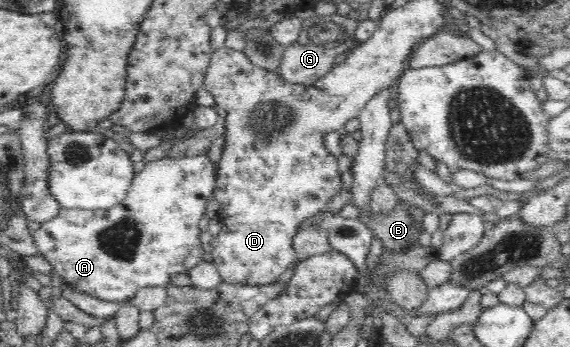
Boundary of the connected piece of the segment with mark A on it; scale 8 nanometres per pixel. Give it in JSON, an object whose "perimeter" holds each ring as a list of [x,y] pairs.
{"perimeter":[[[166,155],[146,162],[143,170],[134,174],[134,179],[127,196],[117,204],[109,208],[67,208],[62,207],[61,212],[55,218],[47,222],[40,223],[39,228],[30,232],[32,245],[35,246],[36,254],[43,256],[52,265],[52,268],[63,280],[67,282],[67,286],[73,286],[83,293],[91,294],[105,300],[123,300],[133,298],[135,292],[139,288],[146,286],[159,286],[160,284],[168,283],[176,274],[188,273],[195,268],[201,261],[203,261],[203,249],[201,248],[200,229],[198,226],[201,216],[205,211],[207,201],[213,196],[215,170],[213,170],[210,159],[205,156],[195,156],[195,158],[179,157],[175,155]]]}

